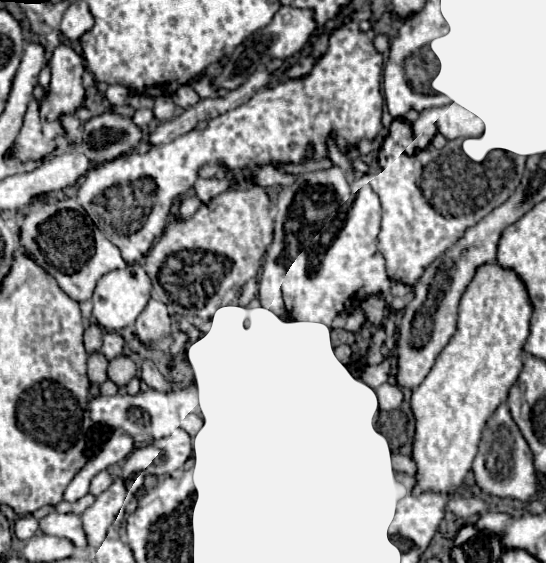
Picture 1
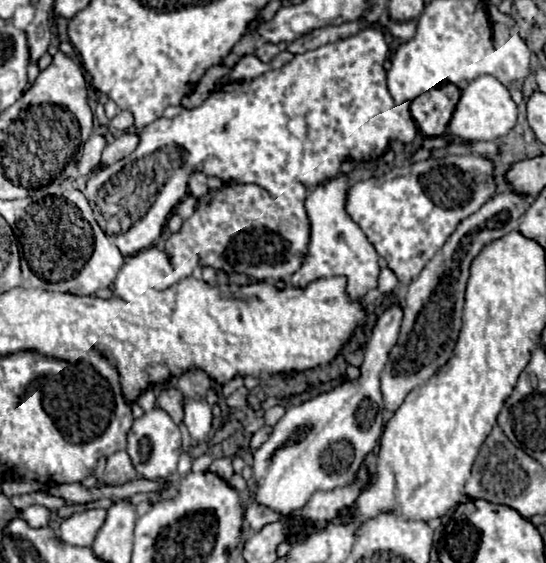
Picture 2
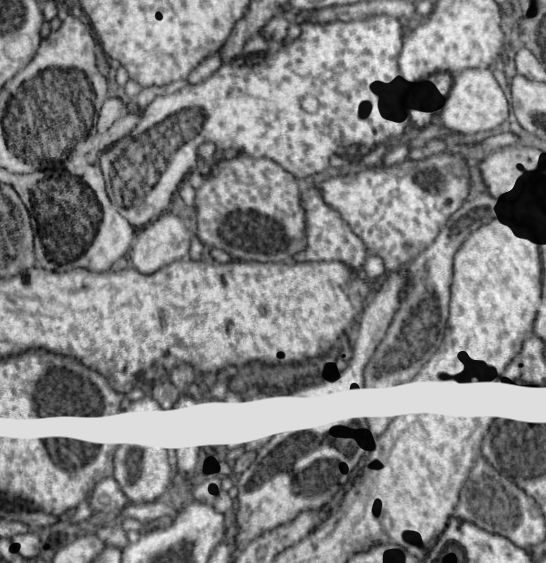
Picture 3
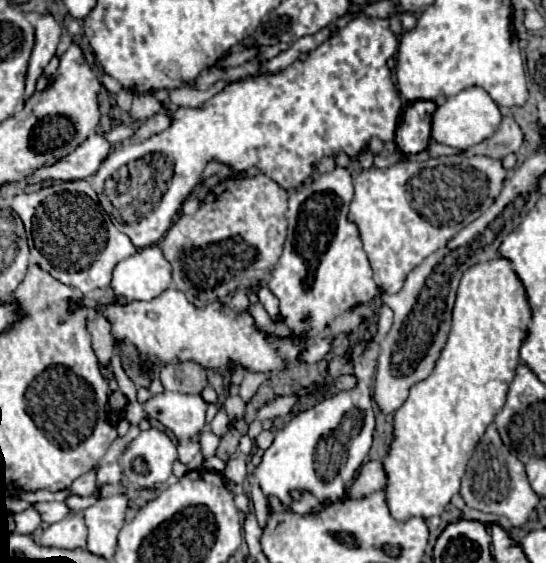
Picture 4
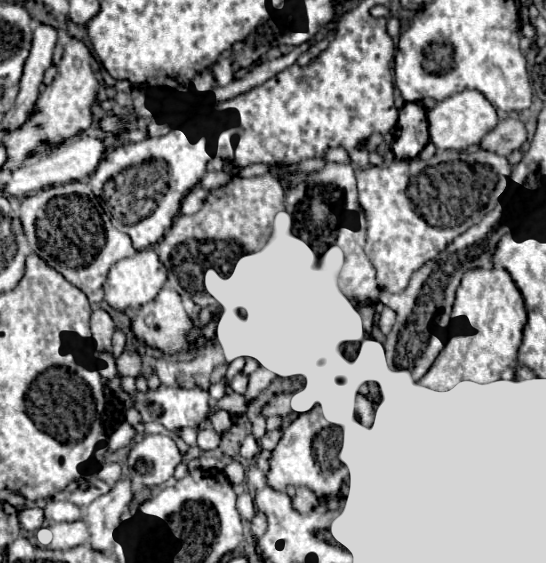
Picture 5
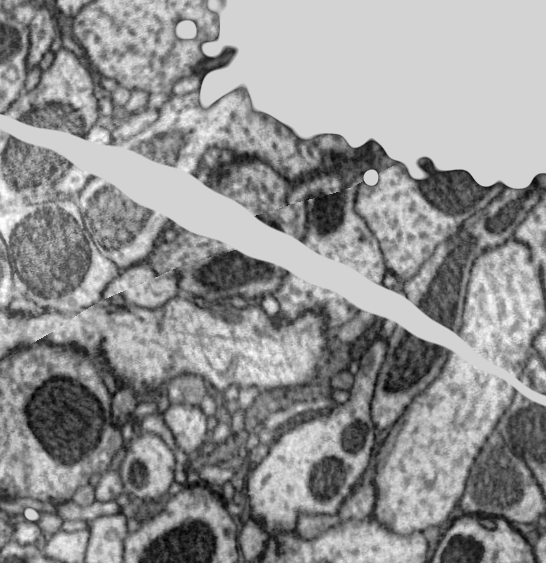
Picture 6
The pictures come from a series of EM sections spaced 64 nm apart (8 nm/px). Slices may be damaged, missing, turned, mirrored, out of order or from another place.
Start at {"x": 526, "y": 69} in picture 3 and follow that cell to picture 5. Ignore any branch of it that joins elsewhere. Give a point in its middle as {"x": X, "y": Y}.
{"x": 423, "y": 311}

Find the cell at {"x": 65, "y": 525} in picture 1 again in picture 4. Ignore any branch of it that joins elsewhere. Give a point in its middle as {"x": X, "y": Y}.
{"x": 51, "y": 512}

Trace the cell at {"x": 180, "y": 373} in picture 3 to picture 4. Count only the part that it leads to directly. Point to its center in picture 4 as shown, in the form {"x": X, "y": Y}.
{"x": 187, "y": 378}

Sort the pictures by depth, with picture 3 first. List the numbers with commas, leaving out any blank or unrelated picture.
3, 2, 6, 4, 5, 1

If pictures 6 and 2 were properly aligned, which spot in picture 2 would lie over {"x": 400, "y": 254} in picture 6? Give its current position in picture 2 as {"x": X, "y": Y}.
{"x": 400, "y": 257}

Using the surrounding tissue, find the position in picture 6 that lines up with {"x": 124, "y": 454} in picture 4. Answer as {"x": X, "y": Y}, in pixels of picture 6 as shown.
{"x": 126, "y": 464}

